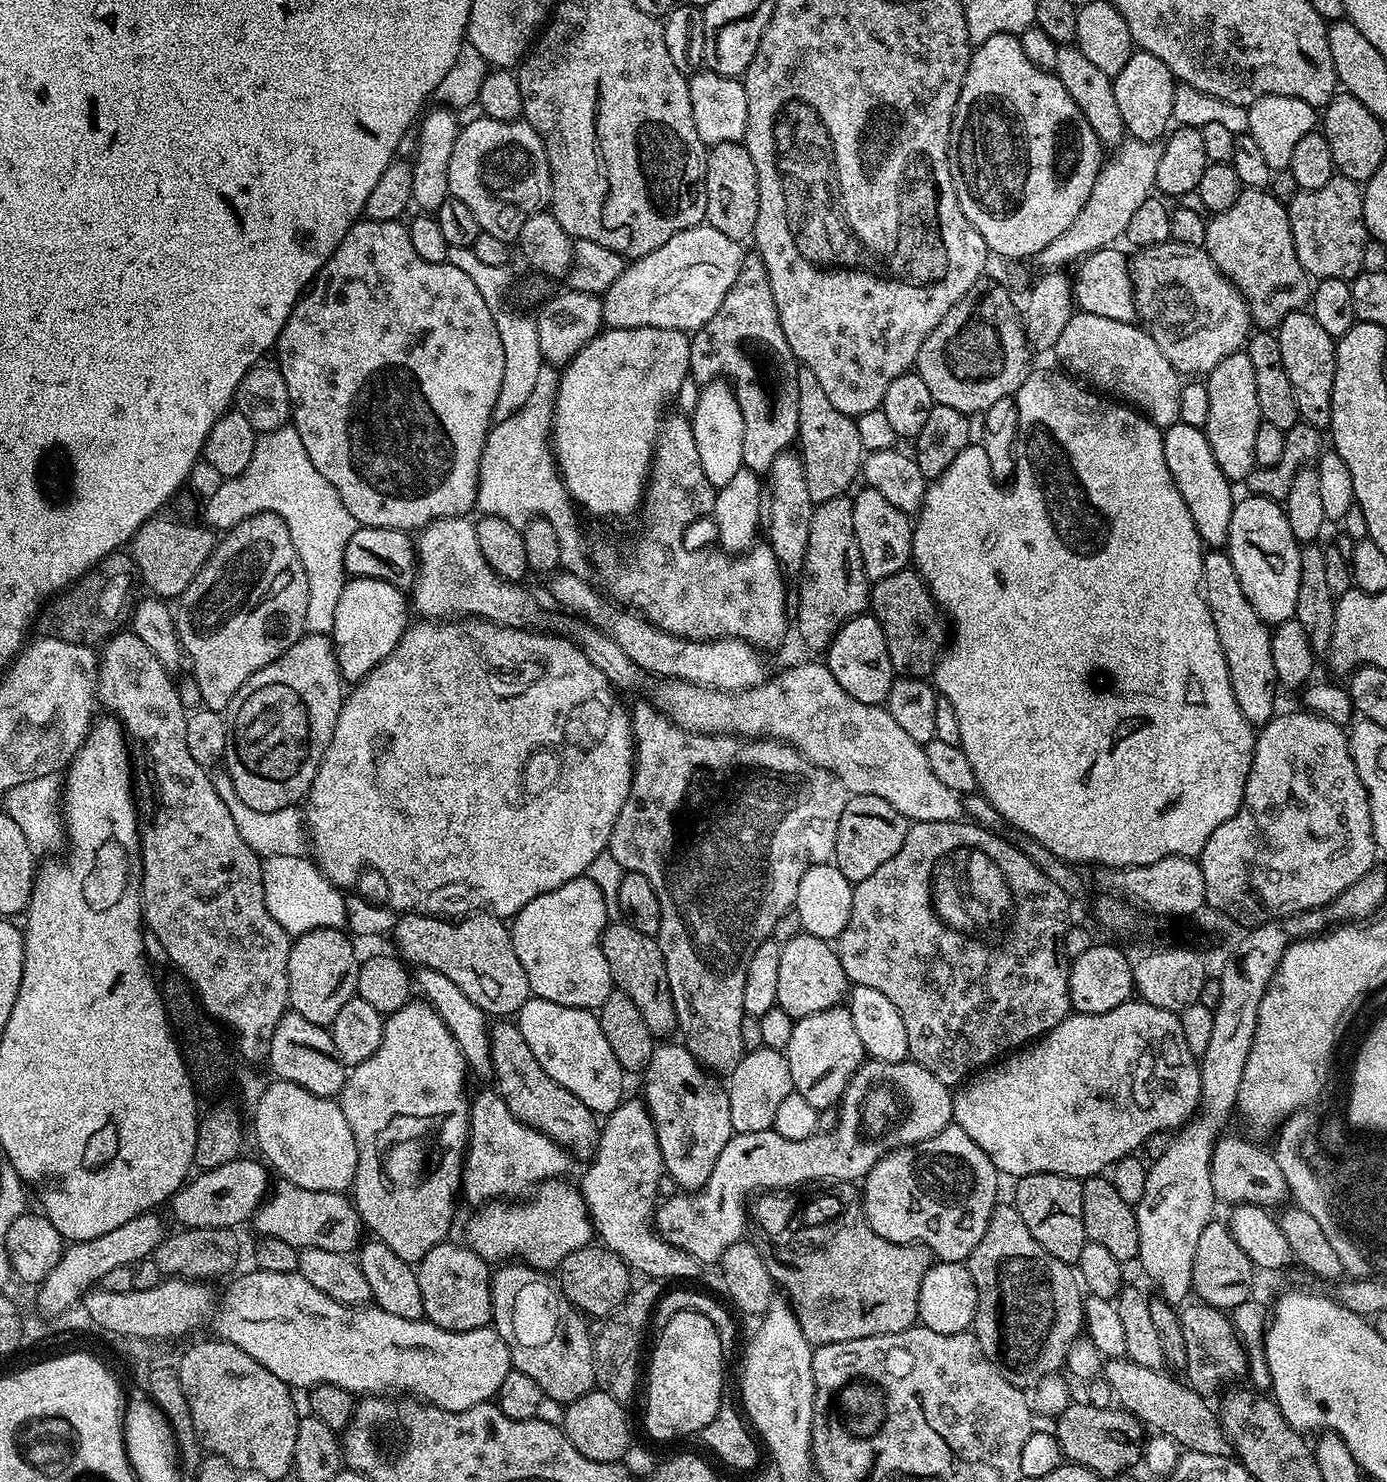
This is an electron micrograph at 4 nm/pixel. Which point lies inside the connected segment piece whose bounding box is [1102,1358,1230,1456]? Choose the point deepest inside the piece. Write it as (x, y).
(1159, 1401)

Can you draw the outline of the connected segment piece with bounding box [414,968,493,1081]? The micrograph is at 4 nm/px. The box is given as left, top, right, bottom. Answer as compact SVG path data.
M416 968L414 984L419 995L438 1014L438 1018L442 1018L442 1022L446 1022L454 1042L458 1042L458 1046L462 1050L464 1061L468 1063L469 1073L475 1079L477 1076L480 1080L491 1081L493 1075L489 1017L481 1008L474 1006L474 1002L470 1002L470 998L466 998L466 994L462 994L462 990L458 990L458 986L454 986L454 982L450 982L450 978L446 978L446 974L438 974L438 970Z

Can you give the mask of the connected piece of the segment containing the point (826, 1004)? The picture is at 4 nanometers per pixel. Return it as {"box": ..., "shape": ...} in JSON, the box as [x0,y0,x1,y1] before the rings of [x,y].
{"box":[776,932,850,1018],"shape":[[[809,932],[790,938],[781,944],[780,969],[778,969],[778,998],[776,1003],[793,1018],[813,1016],[830,1010],[841,1003],[840,1000],[850,989],[850,981],[842,970],[842,962],[836,957],[835,947],[822,938],[814,938]]]}

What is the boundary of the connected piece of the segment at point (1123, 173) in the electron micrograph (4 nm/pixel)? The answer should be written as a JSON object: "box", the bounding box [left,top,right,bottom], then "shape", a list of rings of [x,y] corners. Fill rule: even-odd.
{"box":[1038,138,1160,270],"shape":[[[1128,138],[1113,151],[1117,152],[1109,160],[1107,157],[1101,163],[1094,190],[1090,190],[1090,198],[1086,198],[1086,206],[1078,210],[1074,222],[1070,222],[1070,226],[1066,226],[1066,230],[1062,230],[1062,234],[1050,242],[1050,246],[1040,251],[1038,263],[1041,269],[1060,270],[1065,267],[1063,264],[1075,265],[1091,252],[1115,245],[1116,239],[1124,236],[1126,226],[1130,226],[1130,218],[1138,211],[1138,206],[1153,195],[1160,149],[1159,143]]]}

